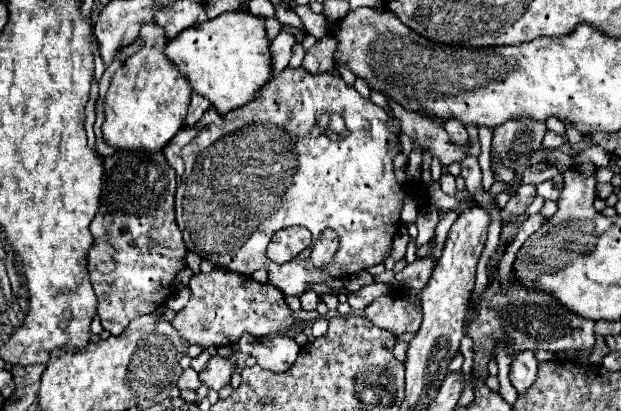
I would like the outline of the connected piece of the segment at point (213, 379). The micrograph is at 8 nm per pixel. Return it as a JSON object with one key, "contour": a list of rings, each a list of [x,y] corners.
{"contour":[[[215,354],[215,356],[207,362],[207,366],[205,366],[203,372],[199,374],[199,378],[201,378],[201,382],[203,382],[207,388],[221,390],[223,386],[229,384],[231,374],[233,374],[235,368],[237,368],[237,356],[235,356],[235,354],[231,354],[231,356],[227,356],[227,358]]]}

